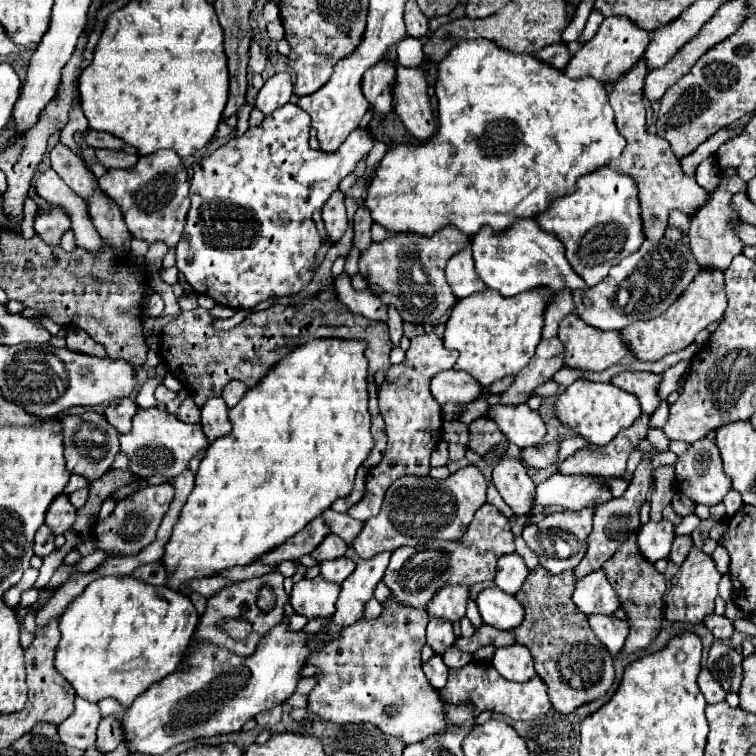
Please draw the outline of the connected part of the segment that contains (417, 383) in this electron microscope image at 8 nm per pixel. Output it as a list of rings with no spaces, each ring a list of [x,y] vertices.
[[[421,335],[411,339],[411,347],[405,353],[405,361],[399,365],[391,365],[387,369],[387,377],[379,387],[379,411],[385,421],[387,431],[387,449],[383,461],[369,469],[367,473],[367,489],[365,499],[353,505],[347,513],[359,521],[369,521],[381,511],[383,497],[393,481],[403,475],[429,475],[429,457],[435,445],[441,439],[441,405],[433,399],[429,391],[429,381],[435,373],[453,369],[457,361],[457,351],[449,351],[443,347],[443,341],[433,335]]]

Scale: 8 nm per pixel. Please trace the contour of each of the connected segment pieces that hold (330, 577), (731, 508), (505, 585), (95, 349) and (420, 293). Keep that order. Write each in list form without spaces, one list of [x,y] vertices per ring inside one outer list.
[[[339,557],[339,559],[331,559],[331,561],[321,563],[321,575],[331,583],[341,585],[353,571],[355,571],[355,561],[347,559],[347,557]]]
[[[731,489],[731,491],[723,497],[723,505],[727,507],[727,515],[733,515],[735,511],[739,511],[739,509],[743,507],[743,501],[741,501],[741,497]]]
[[[517,553],[499,557],[495,583],[497,583],[497,587],[501,591],[505,591],[509,595],[515,595],[521,589],[523,581],[527,579],[527,575],[529,575],[529,569],[527,569],[525,561]]]
[[[71,327],[67,333],[67,347],[77,351],[77,353],[89,353],[95,357],[105,357],[105,349],[103,345],[97,345],[85,331]]]
[[[445,227],[431,239],[417,237],[415,233],[391,235],[383,243],[373,243],[361,253],[359,273],[369,283],[373,295],[399,311],[403,323],[435,325],[447,309],[457,303],[457,297],[445,279],[445,265],[449,257],[453,257],[457,249],[465,249],[465,245],[469,245],[469,237],[455,227]]]

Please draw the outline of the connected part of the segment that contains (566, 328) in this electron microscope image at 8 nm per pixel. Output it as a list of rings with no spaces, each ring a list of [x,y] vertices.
[[[567,315],[561,323],[559,323],[559,333],[557,337],[561,339],[563,347],[565,347],[565,355],[563,355],[563,365],[569,369],[579,369],[579,371],[603,371],[615,363],[619,363],[625,355],[625,343],[619,339],[617,331],[599,331],[593,329],[589,325],[585,325],[585,321],[581,321],[577,315]]]

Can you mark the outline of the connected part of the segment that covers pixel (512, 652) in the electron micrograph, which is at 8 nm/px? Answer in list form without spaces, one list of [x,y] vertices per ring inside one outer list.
[[[523,645],[495,649],[491,665],[507,681],[519,681],[519,683],[523,683],[523,681],[529,681],[531,677],[535,677],[533,657],[531,657],[529,649],[523,647]]]

